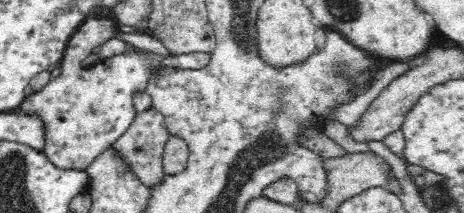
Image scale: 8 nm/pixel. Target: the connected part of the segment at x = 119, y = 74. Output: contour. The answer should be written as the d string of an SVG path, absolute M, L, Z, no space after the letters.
M81 28L79 33L75 33L67 45L65 55L60 62L61 72L51 81L42 91L35 92L25 99L19 110L23 112L37 112L45 124L47 124L47 137L45 137L45 147L43 152L45 156L58 168L68 170L83 170L85 169L99 154L102 154L105 149L116 141L125 133L125 130L131 125L136 114L136 109L133 105L133 93L137 90L145 90L150 71L161 64L161 66L177 66L177 68L201 69L209 65L209 60L212 52L189 52L186 54L178 54L174 58L163 59L161 56L148 51L140 53L121 53L113 57L106 57L99 61L93 67L87 69L82 67L82 61L87 55L85 45L77 41L77 37L81 37Z

